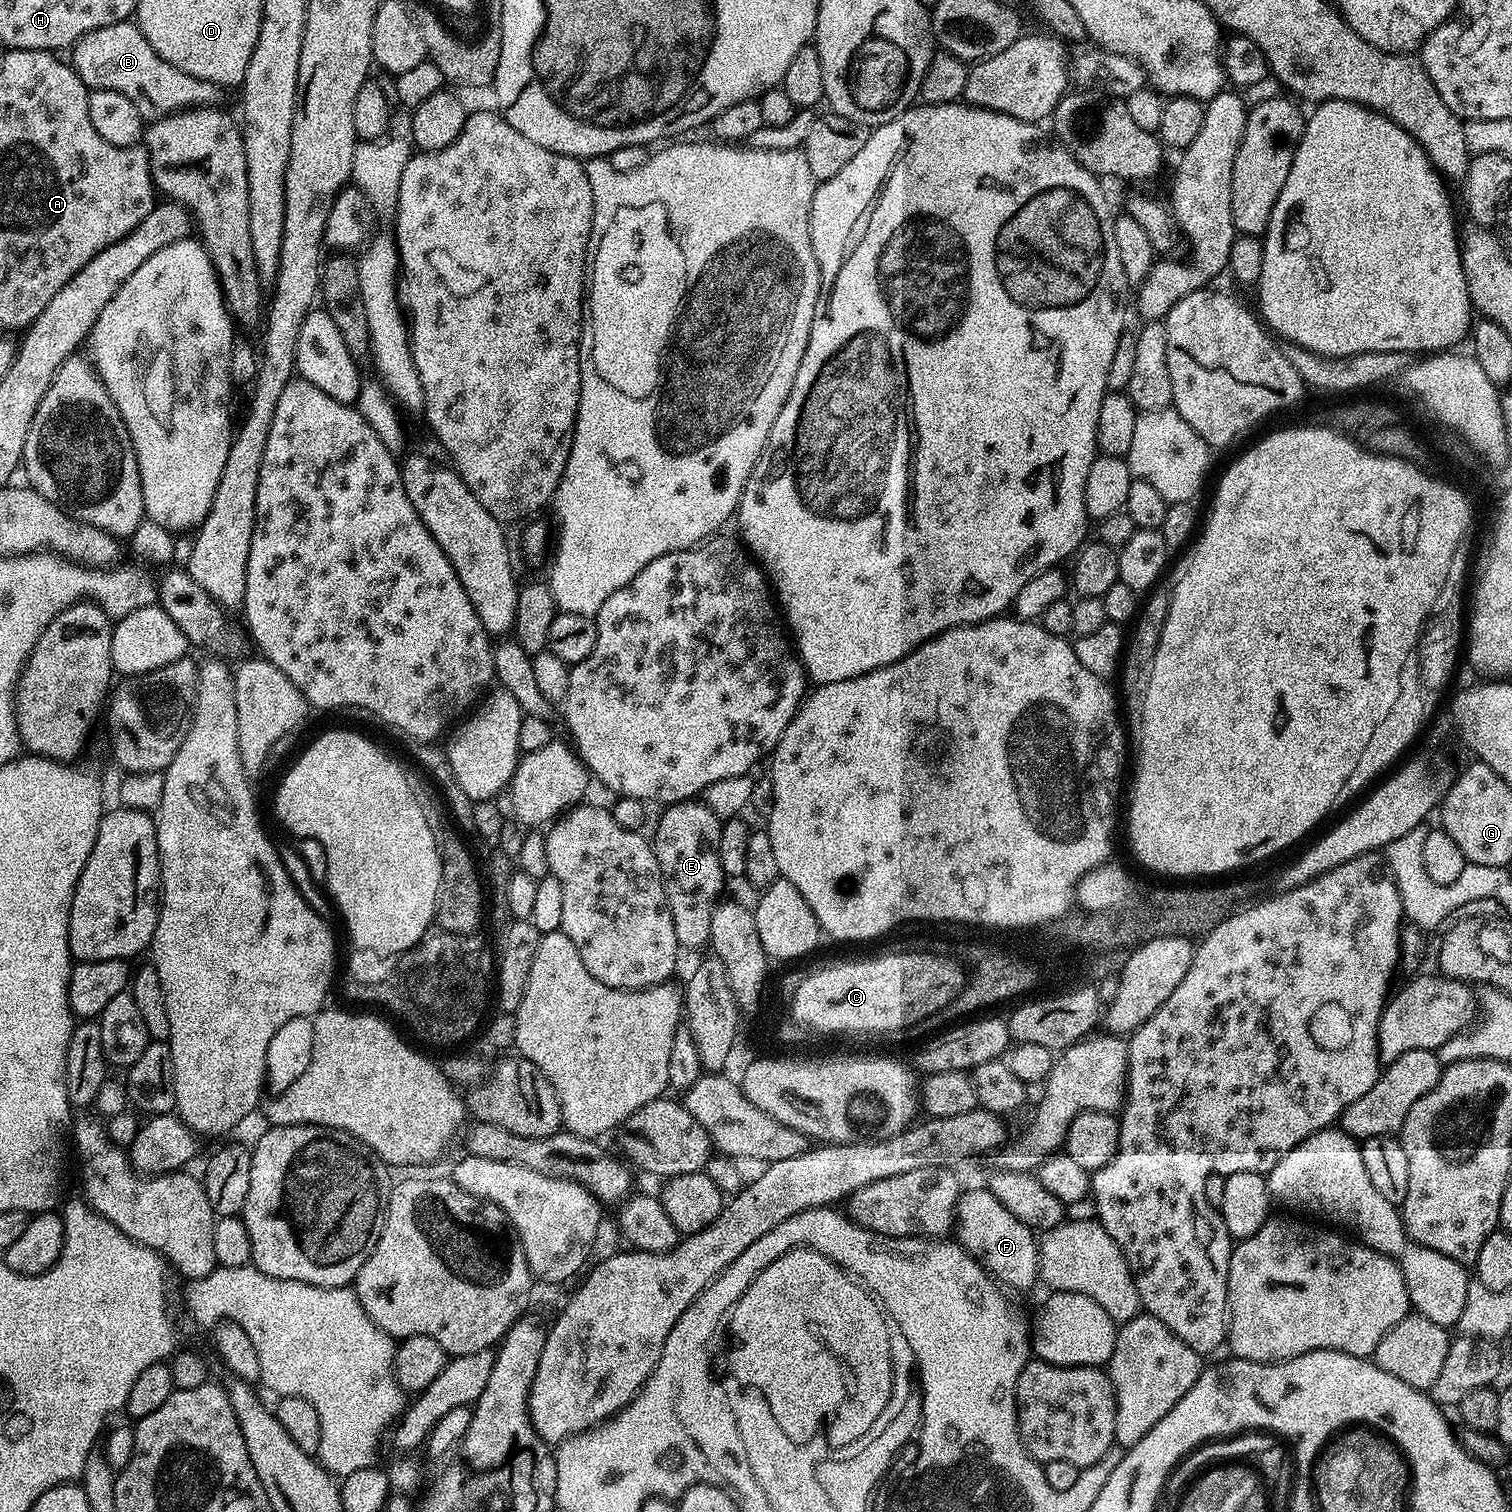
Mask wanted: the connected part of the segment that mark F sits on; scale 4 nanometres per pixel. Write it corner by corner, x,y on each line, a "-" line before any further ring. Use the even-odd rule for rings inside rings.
965,1187
961,1191
956,1203
954,1236
960,1247
967,1250
1005,1289
1017,1288
1024,1292
1038,1284
1040,1245
1037,1233
1018,1222
1018,1218
1014,1218
1014,1214
1010,1214
1010,1210
1006,1210
1006,1206
1002,1206
987,1187

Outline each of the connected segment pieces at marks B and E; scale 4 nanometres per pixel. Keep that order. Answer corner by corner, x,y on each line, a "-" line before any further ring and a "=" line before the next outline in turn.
135,22
94,30
76,41
72,52
71,65
89,90
101,88
126,94
126,98
138,106
138,114
148,122
171,116
173,112
186,108
220,106
226,96
225,89
214,82
194,78
178,70
178,66
170,66
170,62
163,60
150,46
150,42
146,42
=
699,799
681,800
679,804
669,804
663,809
660,821
656,824
656,833
651,833
650,843
654,854
658,858
658,866
664,875
664,889
666,890
667,915
672,916
670,927
676,938
676,943
681,949
700,948
709,943
710,914
714,906
721,899
720,891
724,888
726,877
722,870
722,862
718,854
718,842
720,841
721,817
714,814
708,805

